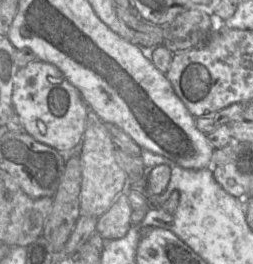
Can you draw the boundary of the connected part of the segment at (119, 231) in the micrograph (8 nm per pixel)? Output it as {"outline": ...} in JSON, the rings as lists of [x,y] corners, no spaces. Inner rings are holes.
{"outline":[[[127,192],[121,193],[112,203],[111,207],[98,217],[96,232],[105,240],[124,237],[131,227],[130,216],[132,210]]]}

